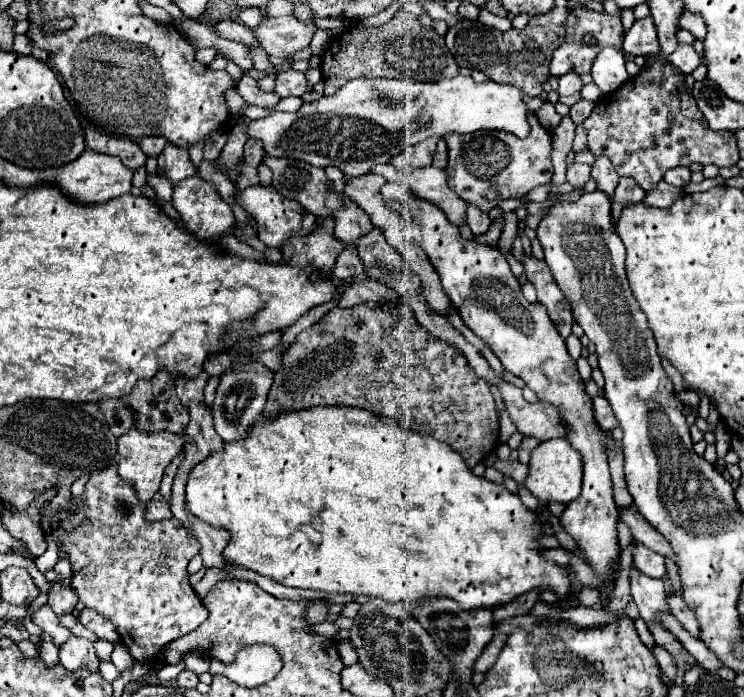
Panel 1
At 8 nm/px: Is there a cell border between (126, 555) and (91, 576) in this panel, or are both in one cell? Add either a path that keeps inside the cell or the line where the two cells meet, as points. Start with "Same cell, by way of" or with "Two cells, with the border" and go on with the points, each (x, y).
Same cell, by way of (112, 571), (92, 581)

